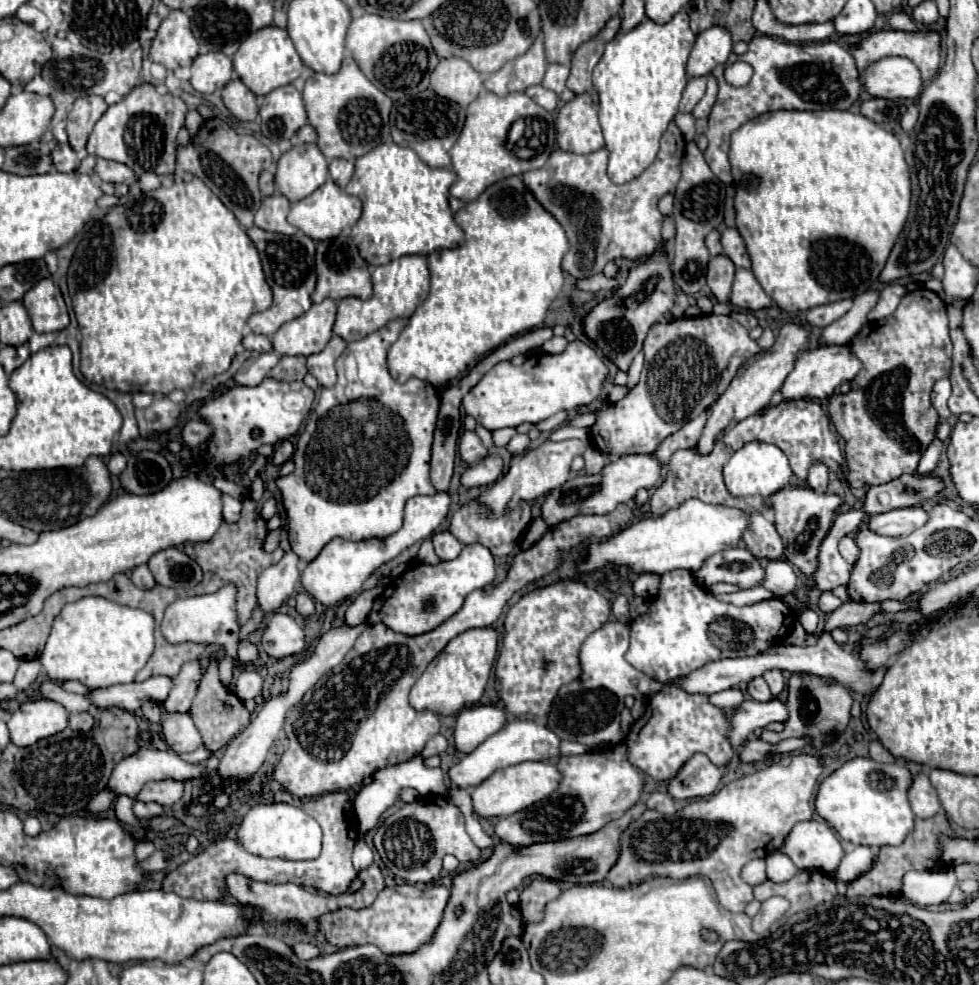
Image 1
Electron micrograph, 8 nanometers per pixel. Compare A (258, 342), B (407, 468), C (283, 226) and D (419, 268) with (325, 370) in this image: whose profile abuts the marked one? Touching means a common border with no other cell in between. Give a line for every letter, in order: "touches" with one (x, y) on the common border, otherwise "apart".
A: apart
B: touches (336, 369)
C: apart
D: touches (341, 337)

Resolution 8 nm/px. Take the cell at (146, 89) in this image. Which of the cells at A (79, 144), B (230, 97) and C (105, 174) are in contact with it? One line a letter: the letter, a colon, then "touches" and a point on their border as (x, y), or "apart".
A: touches (95, 124)
B: apart
C: touches (119, 161)

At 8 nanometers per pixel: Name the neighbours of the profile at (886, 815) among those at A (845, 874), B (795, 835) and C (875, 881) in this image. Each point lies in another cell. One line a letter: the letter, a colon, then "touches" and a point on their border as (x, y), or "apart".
A: touches (865, 846)
B: touches (831, 827)
C: touches (903, 839)

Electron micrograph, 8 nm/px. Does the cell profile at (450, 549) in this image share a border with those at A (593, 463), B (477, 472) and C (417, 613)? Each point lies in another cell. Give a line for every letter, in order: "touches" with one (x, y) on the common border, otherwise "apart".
A: apart
B: apart
C: touches (455, 557)

